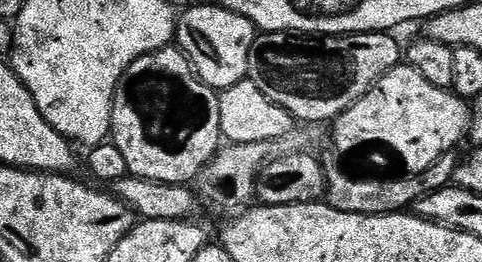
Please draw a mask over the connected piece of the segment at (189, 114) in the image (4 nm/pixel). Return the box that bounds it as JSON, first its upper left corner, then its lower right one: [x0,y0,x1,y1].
[110,45,221,184]

